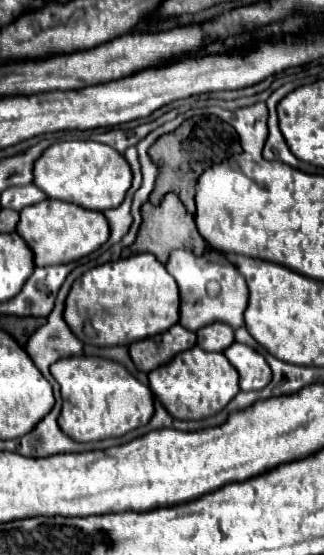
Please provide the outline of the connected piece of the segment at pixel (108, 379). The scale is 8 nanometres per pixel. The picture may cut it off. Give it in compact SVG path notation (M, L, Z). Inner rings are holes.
M67 357L51 365L51 375L61 385L63 409L57 423L61 431L75 441L101 441L121 437L141 425L153 415L153 393L141 385L123 365L103 357Z

